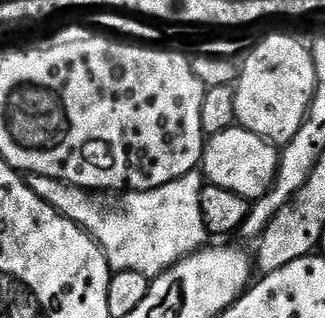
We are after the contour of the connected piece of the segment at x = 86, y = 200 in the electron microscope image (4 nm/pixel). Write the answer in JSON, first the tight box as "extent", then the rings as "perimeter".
{"extent":[25,171,207,278],"perimeter":[[[201,171],[184,174],[184,178],[176,178],[176,182],[168,182],[168,186],[156,190],[121,193],[117,199],[103,198],[93,191],[44,174],[29,174],[25,182],[52,206],[52,210],[80,226],[97,242],[104,258],[108,258],[111,273],[136,270],[136,274],[153,278],[207,247],[204,214],[200,214],[200,194],[204,187]]]}

